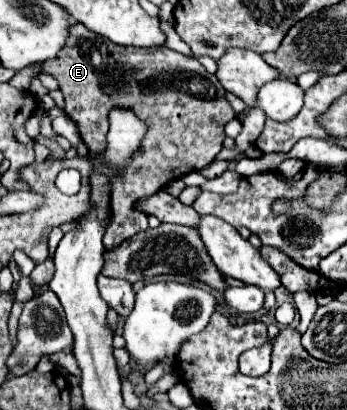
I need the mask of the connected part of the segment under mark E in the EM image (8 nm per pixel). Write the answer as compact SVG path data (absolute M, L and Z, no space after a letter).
M78 22L70 26L70 38L62 54L58 54L56 60L42 62L40 72L58 80L66 100L66 114L78 122L82 140L92 154L106 148L110 108L132 108L148 122L148 134L142 140L138 154L134 154L132 164L124 170L124 178L114 180L110 204L112 218L104 238L106 248L116 248L148 228L146 214L134 216L132 204L138 200L138 194L154 194L176 178L210 164L222 150L226 138L224 124L236 116L218 78L206 72L206 68L192 56L184 56L168 46L118 46Z

